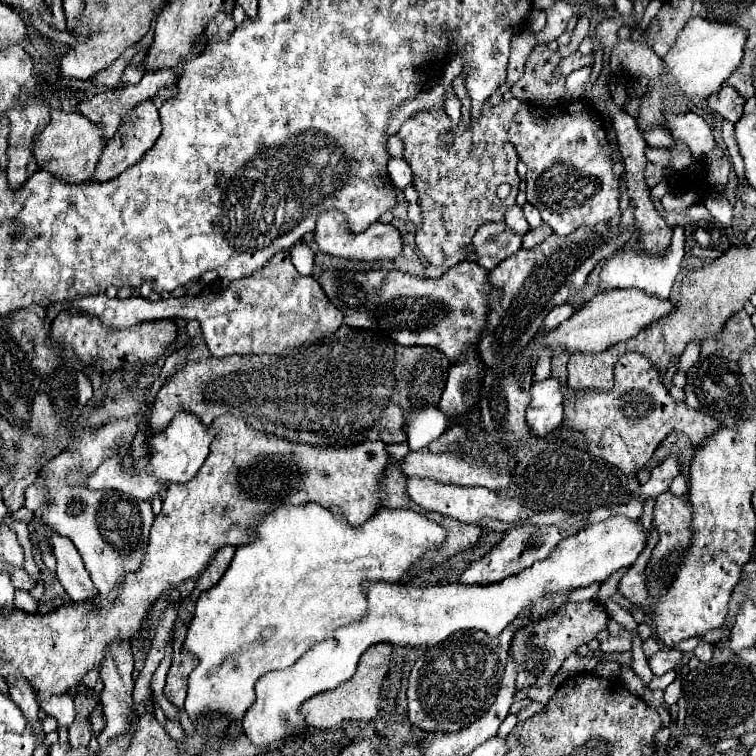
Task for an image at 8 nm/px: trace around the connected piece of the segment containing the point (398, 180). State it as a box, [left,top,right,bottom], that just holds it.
[387,157,413,189]

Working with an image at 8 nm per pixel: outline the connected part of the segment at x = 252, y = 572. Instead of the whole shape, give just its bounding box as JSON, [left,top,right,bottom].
[185,503,445,721]

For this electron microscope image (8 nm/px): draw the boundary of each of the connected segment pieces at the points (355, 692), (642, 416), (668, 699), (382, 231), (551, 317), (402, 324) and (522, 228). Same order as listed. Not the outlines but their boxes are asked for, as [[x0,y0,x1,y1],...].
[[301,645,393,729],[549,349,719,473],[665,681,681,707],[315,210,401,261],[541,305,575,333],[317,261,489,361],[505,203,529,235]]

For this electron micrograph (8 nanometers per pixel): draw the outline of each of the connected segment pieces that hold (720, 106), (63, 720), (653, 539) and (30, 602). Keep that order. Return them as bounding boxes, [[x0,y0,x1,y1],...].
[[709,85,745,123],[39,693,75,727],[619,527,659,613],[15,591,37,611]]

